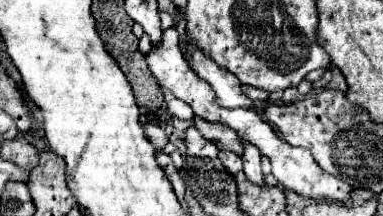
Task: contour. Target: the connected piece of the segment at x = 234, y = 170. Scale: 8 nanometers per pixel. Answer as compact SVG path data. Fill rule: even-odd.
M221 151L221 153L219 153L219 159L223 161L225 171L231 173L231 175L237 175L237 173L243 169L241 157L239 157L237 153L233 153L233 151Z

